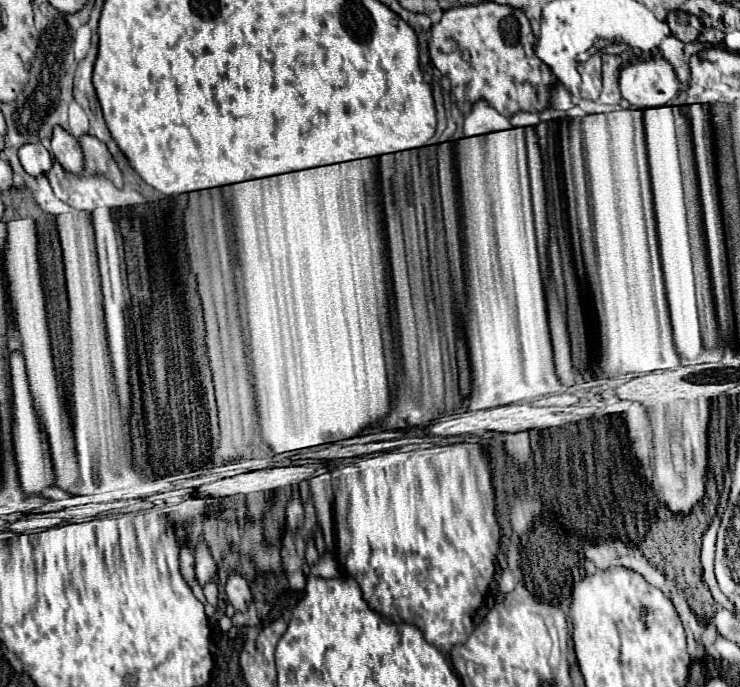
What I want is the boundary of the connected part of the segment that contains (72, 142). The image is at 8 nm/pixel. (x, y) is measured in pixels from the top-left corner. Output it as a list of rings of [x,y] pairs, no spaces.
[[[61,126],[53,130],[51,136],[51,152],[57,158],[57,162],[71,174],[83,176],[83,152],[79,142],[65,132]]]

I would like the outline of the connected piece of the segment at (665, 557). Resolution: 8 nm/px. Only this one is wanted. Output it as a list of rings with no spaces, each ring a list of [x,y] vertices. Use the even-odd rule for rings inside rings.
[[[706,494],[702,500],[703,506],[699,504],[691,514],[687,516],[677,516],[673,512],[669,512],[665,506],[659,506],[657,508],[657,518],[650,525],[645,536],[645,542],[641,546],[643,554],[647,556],[649,562],[657,564],[657,568],[663,572],[664,576],[668,579],[675,581],[678,588],[683,590],[687,595],[687,602],[691,606],[691,610],[696,614],[699,620],[709,620],[713,616],[713,598],[711,598],[711,592],[709,588],[703,584],[703,570],[700,562],[700,552],[702,546],[702,536],[705,534],[705,530],[709,528],[709,520],[713,519],[717,513],[717,506],[710,500]],[[703,507],[704,513],[703,514]],[[705,515],[707,518],[705,518]],[[699,614],[705,614],[707,616],[699,616]]]

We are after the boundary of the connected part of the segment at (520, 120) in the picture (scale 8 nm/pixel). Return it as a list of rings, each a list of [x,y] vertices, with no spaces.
[[[517,112],[515,116],[511,116],[511,124],[513,126],[537,126],[539,124],[539,116],[537,114],[531,114],[531,112]]]

